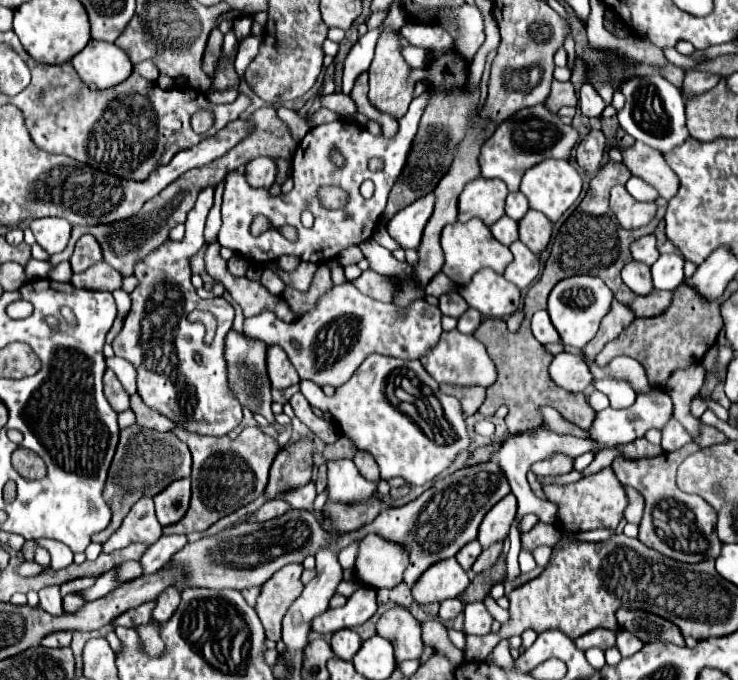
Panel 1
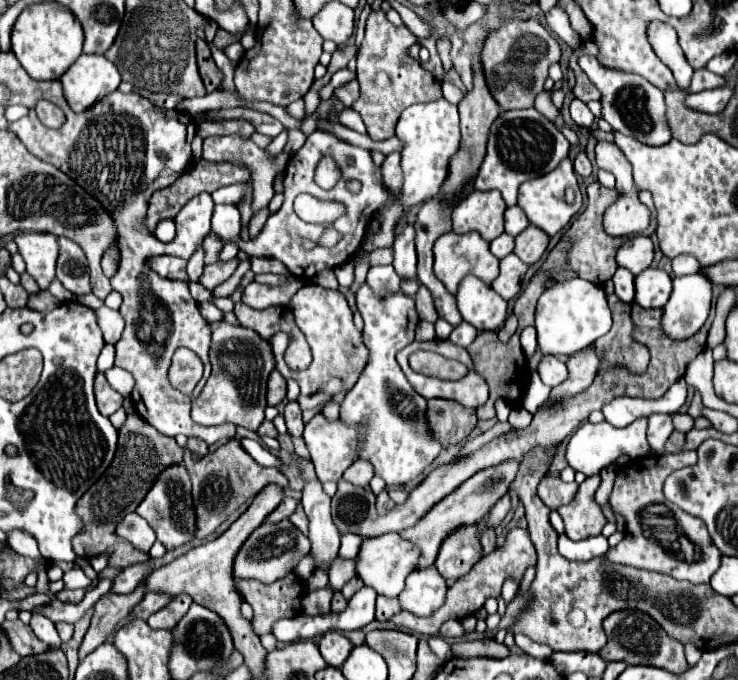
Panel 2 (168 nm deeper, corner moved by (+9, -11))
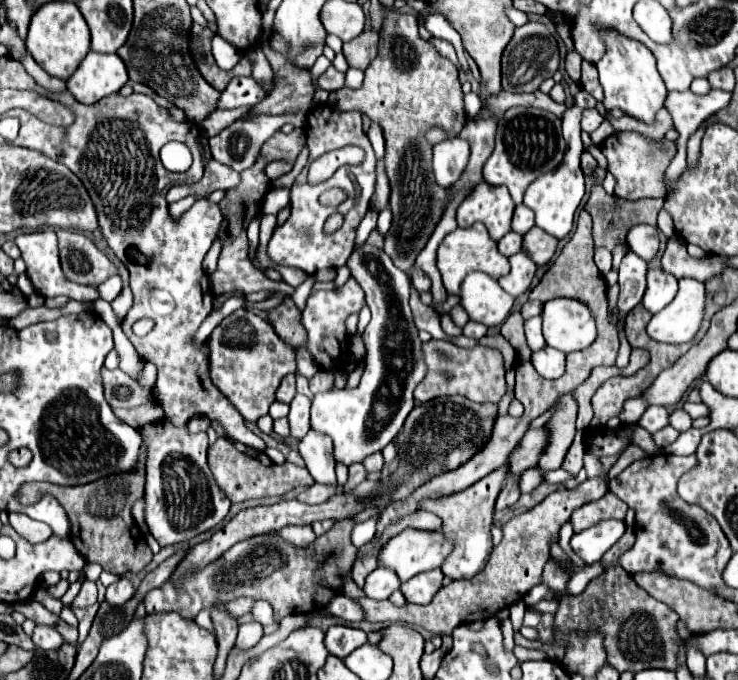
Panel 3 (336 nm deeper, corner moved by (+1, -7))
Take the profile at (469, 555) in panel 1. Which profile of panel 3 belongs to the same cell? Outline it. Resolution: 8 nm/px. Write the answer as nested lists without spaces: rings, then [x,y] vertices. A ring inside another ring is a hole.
[[[509,463],[501,465],[497,471],[489,473],[489,477],[483,477],[481,481],[477,481],[475,485],[471,485],[469,489],[465,489],[457,495],[437,499],[437,501],[427,499],[421,503],[421,509],[433,511],[435,515],[439,515],[443,519],[443,533],[449,535],[449,539],[453,539],[453,543],[455,543],[451,555],[441,565],[441,571],[445,573],[445,577],[449,577],[453,581],[471,579],[485,565],[485,559],[489,557],[489,551],[493,547],[491,533],[489,533],[491,523],[493,523],[493,507],[495,507],[495,499],[497,499],[501,487],[507,479],[507,473],[509,473]]]

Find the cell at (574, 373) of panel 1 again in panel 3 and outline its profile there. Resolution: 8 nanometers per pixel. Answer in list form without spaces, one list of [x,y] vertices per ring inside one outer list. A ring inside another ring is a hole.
[[[545,347],[531,355],[531,365],[535,367],[535,371],[541,377],[557,379],[565,373],[565,353],[557,351],[553,347]]]

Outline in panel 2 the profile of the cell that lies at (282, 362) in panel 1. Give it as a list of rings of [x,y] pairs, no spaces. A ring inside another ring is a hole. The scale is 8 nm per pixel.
[[[275,369],[269,375],[269,383],[267,383],[267,405],[279,405],[285,399],[287,393],[287,383],[281,377],[281,373]]]

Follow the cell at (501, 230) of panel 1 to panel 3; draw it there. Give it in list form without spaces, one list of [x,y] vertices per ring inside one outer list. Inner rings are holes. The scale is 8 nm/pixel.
[[[509,231],[501,241],[499,241],[499,251],[505,255],[505,257],[511,257],[515,253],[521,251],[521,243],[523,243],[523,237],[517,235],[515,231]]]

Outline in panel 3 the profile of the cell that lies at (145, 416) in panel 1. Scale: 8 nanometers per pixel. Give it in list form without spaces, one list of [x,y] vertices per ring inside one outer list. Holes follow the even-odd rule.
[[[217,439],[213,445],[209,445],[207,455],[209,455],[209,467],[219,487],[229,495],[231,503],[241,503],[247,499],[263,499],[263,497],[281,497],[299,485],[309,487],[315,483],[307,467],[297,467],[293,463],[277,465],[263,451],[245,447],[243,443],[231,439]]]

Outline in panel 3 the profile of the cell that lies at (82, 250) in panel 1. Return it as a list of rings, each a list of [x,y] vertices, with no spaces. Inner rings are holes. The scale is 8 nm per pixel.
[[[57,229],[57,237],[61,267],[69,281],[81,285],[101,285],[109,277],[117,275],[117,267],[95,247],[87,235]]]

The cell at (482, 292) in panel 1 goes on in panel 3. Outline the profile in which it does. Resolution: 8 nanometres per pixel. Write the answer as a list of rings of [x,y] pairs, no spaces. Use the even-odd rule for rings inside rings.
[[[479,271],[465,277],[459,297],[469,319],[487,327],[501,325],[513,307],[513,297],[505,295],[493,277]]]

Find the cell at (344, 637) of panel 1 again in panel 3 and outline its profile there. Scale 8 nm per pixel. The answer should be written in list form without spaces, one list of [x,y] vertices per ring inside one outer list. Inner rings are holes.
[[[335,625],[329,627],[327,635],[325,635],[325,647],[331,655],[345,659],[351,651],[355,651],[357,647],[367,643],[367,633],[361,629],[353,629],[353,627],[345,627],[345,625]]]

